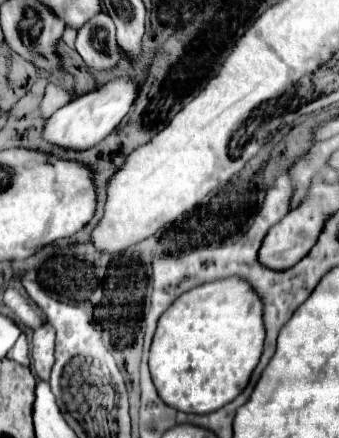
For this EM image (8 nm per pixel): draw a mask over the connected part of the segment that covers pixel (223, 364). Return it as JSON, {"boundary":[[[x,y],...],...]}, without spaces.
{"boundary":[[[222,278],[196,286],[178,296],[160,316],[150,348],[150,374],[160,398],[182,412],[210,414],[232,402],[248,384],[264,348],[266,328],[262,320],[262,300],[242,278]]]}

